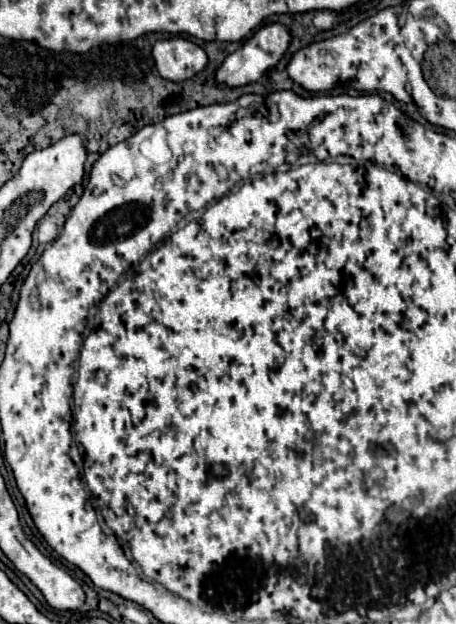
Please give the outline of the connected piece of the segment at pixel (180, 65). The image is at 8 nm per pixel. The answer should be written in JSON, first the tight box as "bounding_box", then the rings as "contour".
{"bounding_box":[152,37,208,83],"contour":[[[172,37],[172,39],[158,41],[152,47],[152,55],[156,61],[158,73],[164,79],[174,81],[174,83],[192,79],[208,63],[204,49],[184,37]]]}

